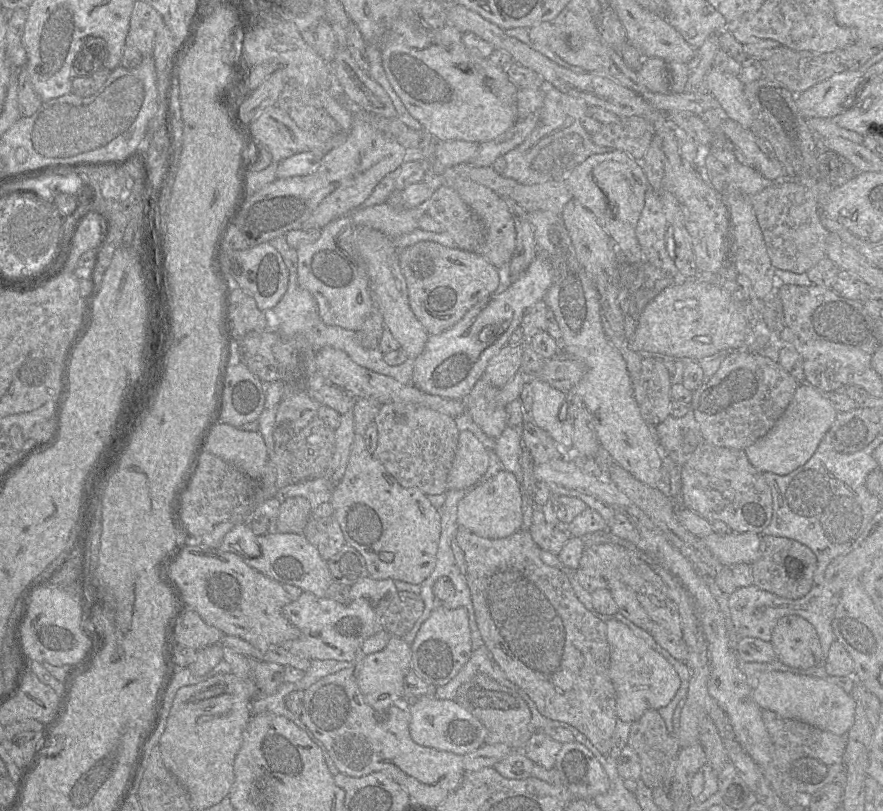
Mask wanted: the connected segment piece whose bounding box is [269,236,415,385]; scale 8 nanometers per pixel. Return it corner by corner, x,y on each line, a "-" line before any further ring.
284,236
273,238
269,241
282,256
289,271
289,284
282,299
272,308
275,317
275,329
283,338
292,338
297,335
304,335
317,350
324,347
333,347
346,352
358,365
363,366
376,373
389,376
405,385
413,385
412,377
415,360
407,359
403,364
391,366
384,360
383,352
378,348
366,348
362,346
357,337
357,332
347,330
339,326
327,325
321,319
317,303
313,295
301,287
297,281
298,257
296,249
292,248

